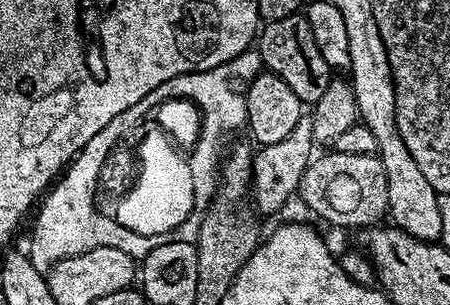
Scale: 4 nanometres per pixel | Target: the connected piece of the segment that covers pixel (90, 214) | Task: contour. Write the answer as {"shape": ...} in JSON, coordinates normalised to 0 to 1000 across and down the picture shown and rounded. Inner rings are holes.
{"shape":[[[551,157],[551,161],[542,164],[540,174],[531,177],[524,190],[520,190],[520,197],[516,197],[513,203],[507,203],[504,213],[500,213],[500,216],[484,216],[482,223],[464,223],[462,230],[449,230],[447,236],[429,236],[427,243],[404,243],[402,249],[393,249],[384,262],[376,262],[367,275],[358,275],[349,289],[340,289],[340,302],[331,302],[331,315],[322,315],[322,328],[304,328],[304,341],[296,341],[296,354],[287,354],[280,364],[280,384],[287,390],[287,397],[282,403],[289,416],[289,439],[273,439],[273,452],[256,452],[251,446],[256,426],[247,423],[247,420],[240,420],[236,426],[227,426],[224,433],[216,433],[216,446],[207,446],[207,459],[198,459],[198,472],[189,472],[189,485],[180,495],[180,502],[167,508],[164,531],[160,531],[156,544],[147,548],[147,554],[142,554],[138,561],[136,580],[129,587],[129,593],[124,593],[120,600],[120,607],[116,607],[111,613],[111,620],[107,620],[102,626],[100,646],[93,652],[91,672],[84,679],[84,689],[89,685],[87,689],[87,718],[82,718],[80,728],[78,728],[78,757],[73,757],[71,767],[69,767],[69,820],[64,816],[64,843],[67,843],[67,852],[73,862],[73,869],[78,869],[78,875],[84,879],[84,885],[104,892],[104,889],[111,889],[113,875],[124,872],[124,866],[129,866],[136,852],[144,852],[147,846],[160,846],[162,839],[171,839],[173,833],[187,833],[189,826],[198,826],[207,813],[269,813],[269,826],[278,826],[280,833],[291,836],[291,843],[302,849],[302,852],[313,852],[318,843],[322,843],[322,836],[327,830],[331,830],[333,820],[338,820],[340,813],[349,813],[358,800],[367,800],[371,790],[376,790],[376,780],[378,780],[378,790],[382,790],[382,793],[422,793],[422,790],[440,780],[442,751],[447,748],[447,721],[451,718],[451,702],[453,702],[453,695],[460,692],[460,666],[469,659],[469,652],[473,646],[473,626],[476,626],[476,620],[482,607],[482,584],[480,584],[478,567],[480,567],[482,548],[489,541],[489,531],[491,531],[491,502],[487,505],[487,489],[491,489],[493,479],[502,472],[504,439],[518,436],[520,426],[529,420],[529,413],[538,416],[542,410],[542,403],[547,403],[547,397],[549,397],[549,311],[544,305],[544,275],[551,272],[551,269],[560,269],[567,259],[567,252],[571,252],[576,239],[580,239],[580,233],[584,226],[587,226],[587,210],[584,210],[584,200],[580,197],[580,184],[576,180],[573,161]],[[380,328],[407,328],[407,334],[424,334],[424,341],[429,341],[429,354],[438,354],[438,374],[442,374],[442,452],[447,452],[447,466],[444,466],[444,479],[442,479],[442,498],[438,498],[438,511],[424,511],[420,528],[411,531],[411,538],[409,538],[411,548],[416,551],[416,567],[422,570],[422,587],[429,597],[431,630],[427,633],[427,656],[424,656],[429,679],[418,682],[416,702],[411,702],[407,708],[407,715],[400,715],[398,728],[391,728],[391,734],[387,738],[384,754],[382,754],[382,761],[380,761],[380,767],[376,770],[376,780],[373,780],[373,770],[369,770],[369,767],[320,764],[318,757],[300,754],[300,744],[282,741],[282,734],[278,728],[273,728],[273,718],[269,718],[269,711],[264,711],[264,705],[267,705],[267,675],[273,675],[273,669],[278,662],[282,662],[282,652],[291,649],[291,636],[300,633],[300,610],[291,610],[291,623],[273,623],[273,531],[318,531],[318,466],[327,466],[327,452],[333,449],[333,439],[360,436],[360,416],[362,416],[364,403],[360,397],[356,397],[356,390],[351,384],[344,384],[344,380],[349,380],[349,354],[360,354],[362,341],[371,341],[371,334],[380,334]]]}

